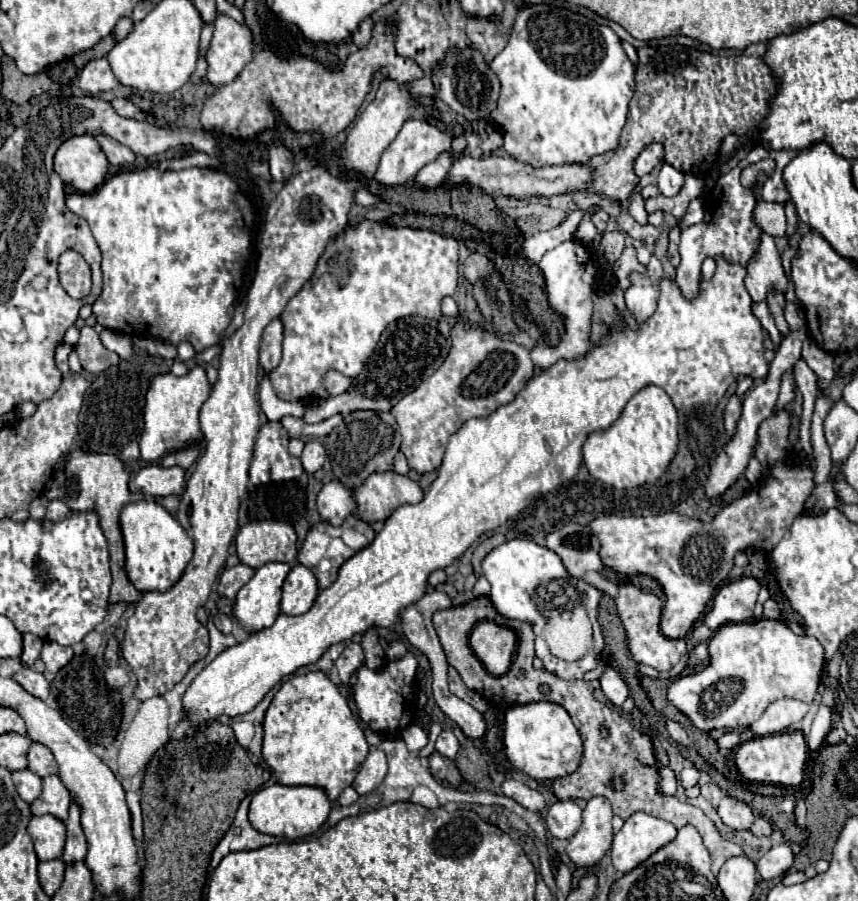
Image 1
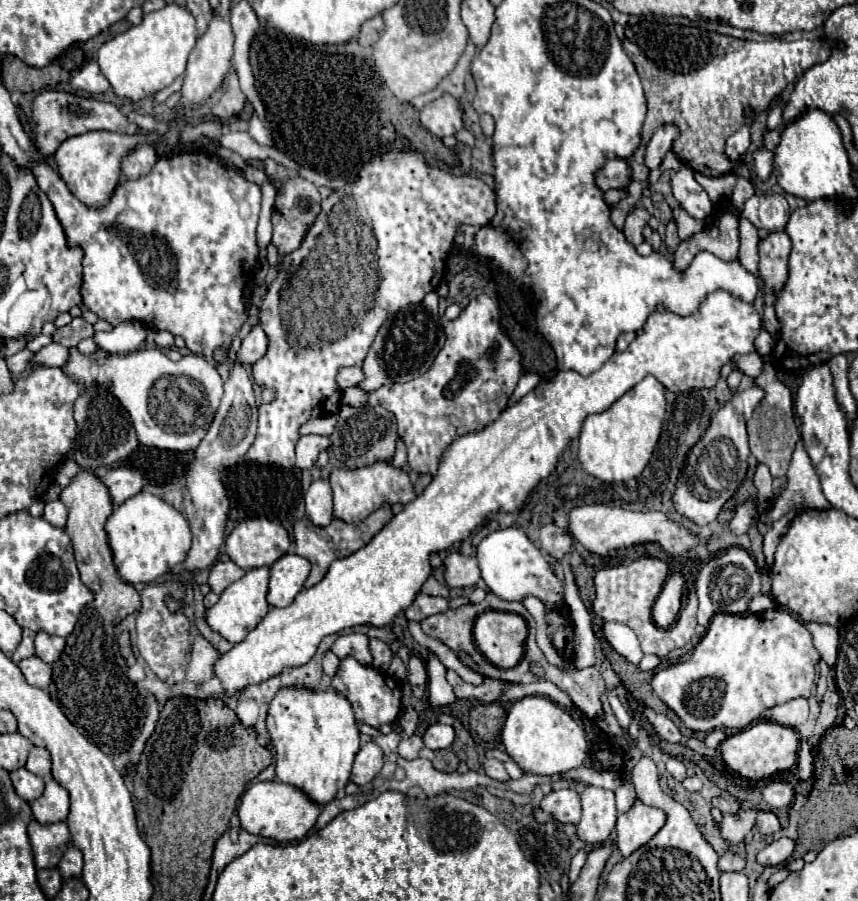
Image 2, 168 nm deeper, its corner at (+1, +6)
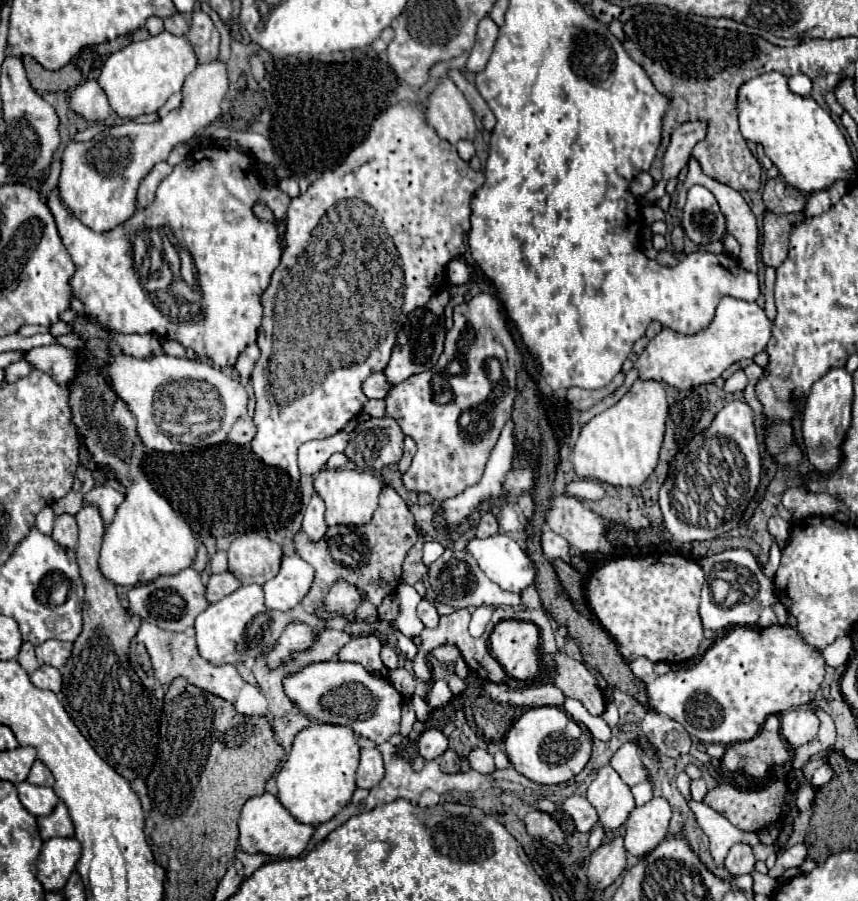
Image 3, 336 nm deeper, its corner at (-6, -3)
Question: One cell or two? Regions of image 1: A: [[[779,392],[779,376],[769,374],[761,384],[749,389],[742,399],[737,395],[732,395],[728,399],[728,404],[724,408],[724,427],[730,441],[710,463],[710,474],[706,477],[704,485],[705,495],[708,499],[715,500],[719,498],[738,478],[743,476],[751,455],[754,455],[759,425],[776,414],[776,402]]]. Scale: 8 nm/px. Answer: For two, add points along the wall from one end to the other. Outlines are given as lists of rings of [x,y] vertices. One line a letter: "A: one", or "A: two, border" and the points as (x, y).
A: two, border (742, 399), (740, 417), (737, 420), (736, 430), (731, 439)

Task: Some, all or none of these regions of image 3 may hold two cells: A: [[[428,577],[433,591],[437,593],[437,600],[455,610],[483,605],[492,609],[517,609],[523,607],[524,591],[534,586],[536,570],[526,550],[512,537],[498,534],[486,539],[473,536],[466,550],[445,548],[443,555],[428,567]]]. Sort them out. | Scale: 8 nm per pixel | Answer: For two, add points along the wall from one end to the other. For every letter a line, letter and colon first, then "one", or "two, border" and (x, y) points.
A: two, border (466, 550), (478, 566), (496, 584), (505, 590), (522, 595)

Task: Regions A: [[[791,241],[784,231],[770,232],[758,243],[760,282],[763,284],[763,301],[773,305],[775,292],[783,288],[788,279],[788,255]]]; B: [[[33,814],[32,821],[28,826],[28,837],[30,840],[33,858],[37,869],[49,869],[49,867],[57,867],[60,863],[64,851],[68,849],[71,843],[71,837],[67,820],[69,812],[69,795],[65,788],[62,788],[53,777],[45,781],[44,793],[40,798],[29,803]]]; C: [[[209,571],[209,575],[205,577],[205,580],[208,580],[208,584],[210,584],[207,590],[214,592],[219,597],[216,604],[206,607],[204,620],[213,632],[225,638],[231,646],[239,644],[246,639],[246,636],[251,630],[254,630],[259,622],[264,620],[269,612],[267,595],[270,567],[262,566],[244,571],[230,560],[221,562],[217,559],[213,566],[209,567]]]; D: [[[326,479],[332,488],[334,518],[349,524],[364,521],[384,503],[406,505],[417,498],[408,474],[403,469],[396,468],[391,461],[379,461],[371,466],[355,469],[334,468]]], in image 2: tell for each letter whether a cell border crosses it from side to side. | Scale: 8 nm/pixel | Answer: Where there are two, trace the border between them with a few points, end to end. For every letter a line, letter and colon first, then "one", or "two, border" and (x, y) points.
A: one
B: two, border (33, 819), (40, 823), (64, 821)
C: two, border (246, 573), (232, 581), (218, 594)
D: one

